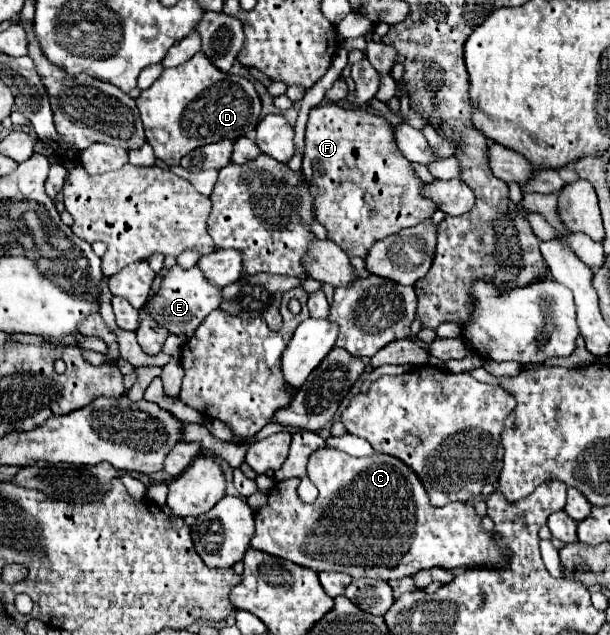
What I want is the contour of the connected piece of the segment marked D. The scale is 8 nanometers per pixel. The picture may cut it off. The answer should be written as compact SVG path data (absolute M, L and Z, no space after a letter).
M203 51L195 53L191 59L187 59L177 67L163 69L161 77L147 91L141 91L141 95L137 97L137 107L145 127L147 143L153 147L157 159L165 161L167 165L179 165L181 157L187 155L189 151L209 143L217 143L219 139L231 139L231 141L239 137L253 139L255 127L261 121L261 99L253 83L249 83L245 77L223 73L205 57Z

